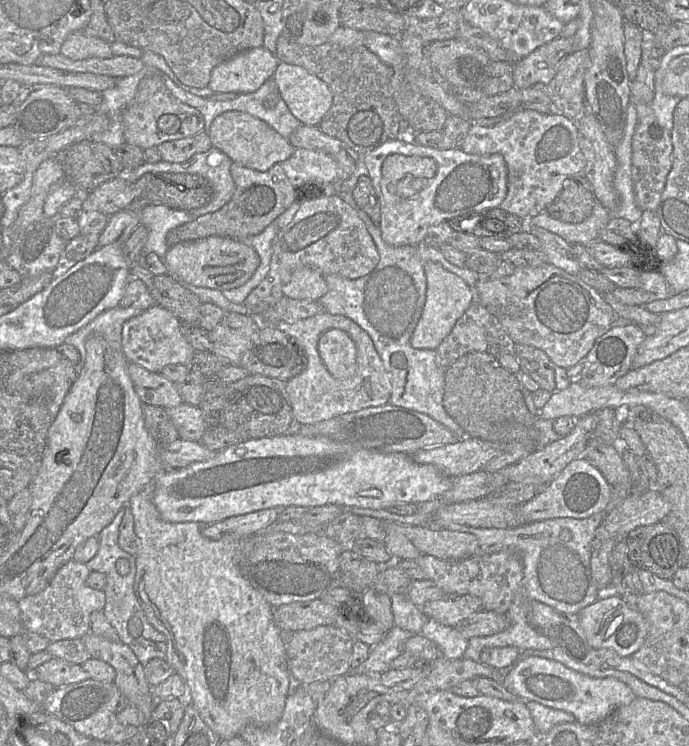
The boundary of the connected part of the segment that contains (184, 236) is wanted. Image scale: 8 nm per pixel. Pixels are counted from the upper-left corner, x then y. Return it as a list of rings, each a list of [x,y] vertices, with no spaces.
[[[232,162],[231,175],[234,181],[234,193],[230,201],[216,212],[204,214],[170,230],[166,236],[168,247],[210,236],[233,239],[253,237],[298,201],[299,189],[291,184],[280,163],[274,164],[265,172],[260,172]]]

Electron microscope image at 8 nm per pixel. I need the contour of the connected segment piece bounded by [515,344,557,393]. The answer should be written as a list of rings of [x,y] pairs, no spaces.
[[[516,344],[515,348],[521,370],[533,378],[540,388],[550,393],[556,391],[555,364],[548,355],[529,345]]]

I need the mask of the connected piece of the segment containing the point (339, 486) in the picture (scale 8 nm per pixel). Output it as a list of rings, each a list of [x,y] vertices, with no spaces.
[[[284,434],[241,441],[216,452],[205,461],[163,471],[155,477],[153,503],[166,522],[209,525],[231,516],[269,508],[314,508],[333,504],[342,508],[382,510],[395,503],[428,502],[449,490],[453,480],[433,465],[415,462],[411,454],[381,453],[324,437]]]

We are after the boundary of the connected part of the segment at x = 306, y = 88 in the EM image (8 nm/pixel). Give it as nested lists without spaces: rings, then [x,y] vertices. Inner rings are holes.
[[[284,62],[278,64],[273,79],[280,97],[285,101],[292,115],[305,126],[318,126],[333,102],[328,85],[306,69]]]

